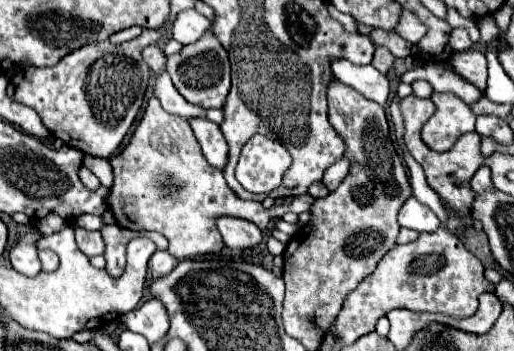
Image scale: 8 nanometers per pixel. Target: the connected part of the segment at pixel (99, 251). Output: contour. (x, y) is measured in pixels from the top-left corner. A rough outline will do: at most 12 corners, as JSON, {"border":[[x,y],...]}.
{"border":[[75,229],[75,239],[87,257],[103,255],[99,231]]}

